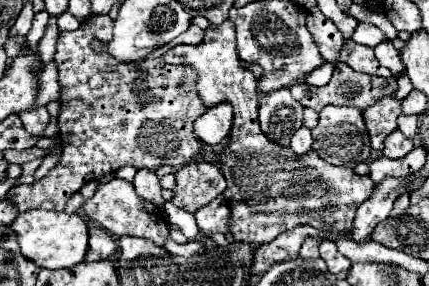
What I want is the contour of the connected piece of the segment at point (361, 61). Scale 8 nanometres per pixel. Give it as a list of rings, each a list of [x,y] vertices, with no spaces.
[[[352,40],[344,42],[342,52],[340,52],[340,60],[358,72],[366,72],[372,76],[384,76],[384,78],[392,76],[390,70],[386,70],[384,66],[378,64],[378,60],[374,58],[374,50],[370,46],[362,46]]]

